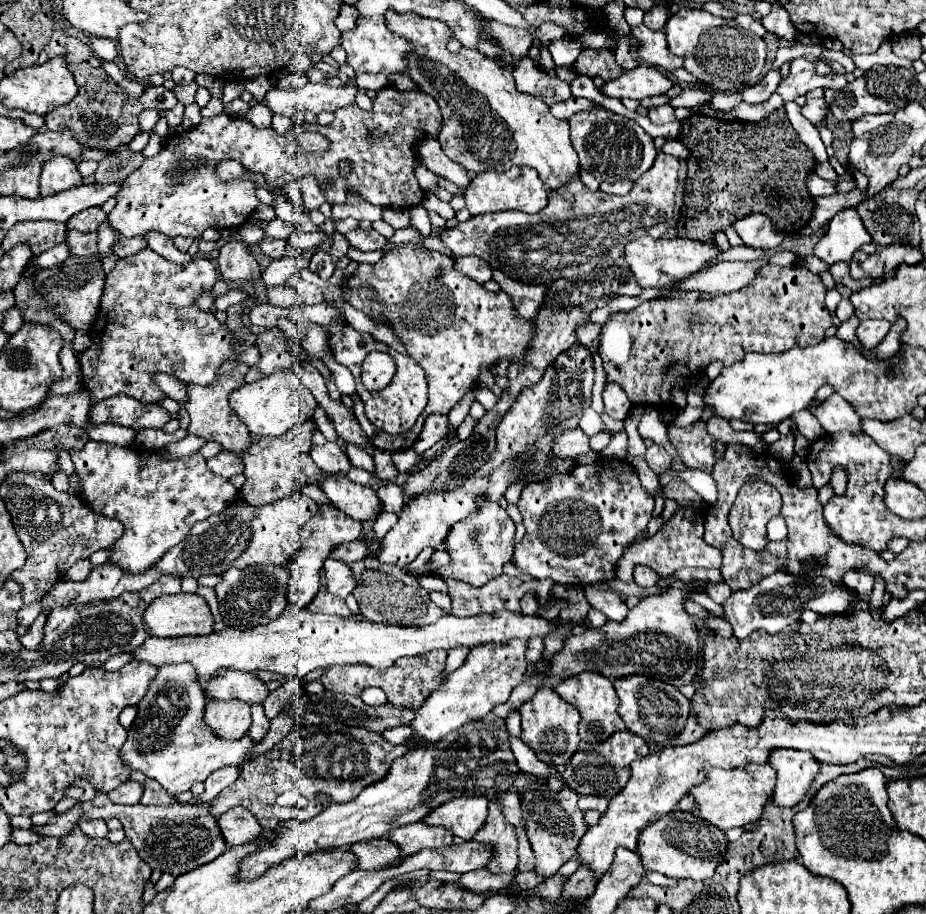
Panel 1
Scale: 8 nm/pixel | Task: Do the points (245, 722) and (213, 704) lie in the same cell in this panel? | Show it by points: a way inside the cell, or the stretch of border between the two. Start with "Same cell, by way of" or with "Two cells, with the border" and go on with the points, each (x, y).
Same cell, by way of (228, 724)

